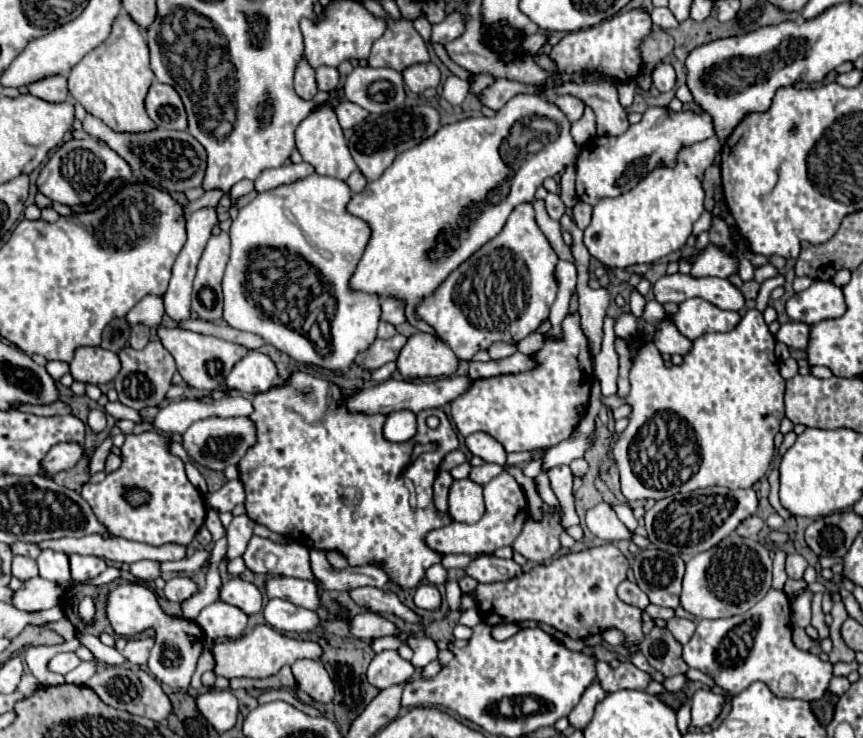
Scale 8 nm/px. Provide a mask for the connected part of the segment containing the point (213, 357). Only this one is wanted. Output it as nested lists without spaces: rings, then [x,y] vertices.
[[[159,325],[157,335],[159,335],[163,347],[173,355],[173,359],[177,363],[177,371],[187,381],[187,385],[191,385],[199,391],[213,391],[213,389],[221,387],[225,375],[233,369],[233,365],[249,353],[249,349],[243,345],[235,345],[235,343],[229,343],[229,341],[213,337],[213,335],[195,333],[195,331],[183,329],[179,325],[175,325],[175,327]]]

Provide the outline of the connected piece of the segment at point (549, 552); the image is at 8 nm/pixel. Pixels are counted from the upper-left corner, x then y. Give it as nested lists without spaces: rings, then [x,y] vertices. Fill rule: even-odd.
[[[563,507],[561,517],[543,513],[539,519],[529,517],[523,531],[513,543],[513,549],[529,561],[547,561],[559,551],[559,535],[563,533]]]

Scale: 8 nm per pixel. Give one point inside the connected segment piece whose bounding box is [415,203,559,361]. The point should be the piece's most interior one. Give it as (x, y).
(504, 292)

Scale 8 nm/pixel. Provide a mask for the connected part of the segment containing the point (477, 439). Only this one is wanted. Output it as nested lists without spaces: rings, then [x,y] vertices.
[[[487,433],[469,435],[465,439],[465,445],[473,455],[481,457],[485,463],[495,463],[501,467],[505,467],[505,463],[507,463],[507,451],[503,449],[503,445],[497,439],[493,439]]]

